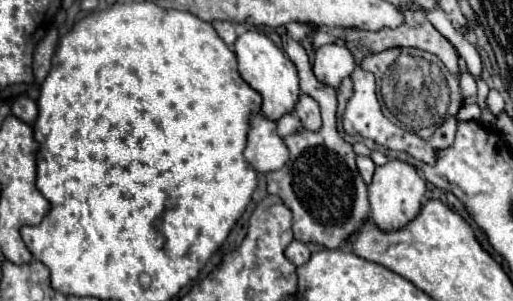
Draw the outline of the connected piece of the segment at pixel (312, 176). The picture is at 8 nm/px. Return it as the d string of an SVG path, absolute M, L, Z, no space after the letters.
M285 35L281 43L283 43L283 51L291 57L293 65L297 67L301 91L311 95L319 103L323 127L317 133L307 129L297 129L293 135L287 135L283 139L289 149L289 161L277 173L265 175L267 193L281 197L281 201L291 209L295 239L303 243L313 241L327 249L339 249L339 247L345 247L347 241L355 233L359 233L363 225L369 221L367 185L357 171L353 147L347 141L343 141L343 137L337 131L339 91L335 87L323 85L321 81L317 81L303 45L293 45L295 49L291 49L289 35Z

